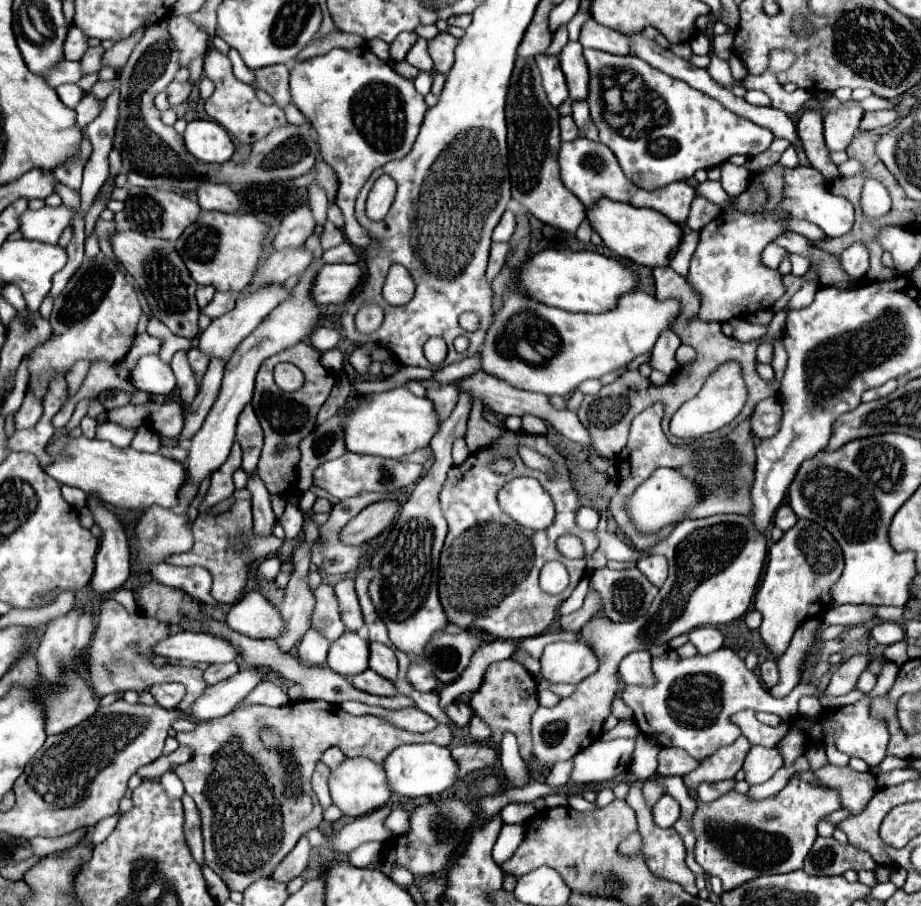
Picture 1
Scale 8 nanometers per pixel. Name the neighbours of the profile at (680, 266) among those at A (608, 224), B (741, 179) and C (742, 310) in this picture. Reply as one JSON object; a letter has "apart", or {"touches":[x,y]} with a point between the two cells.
{"A":{"touches":[675,249]},"B":"apart","C":{"touches":[691,254]}}

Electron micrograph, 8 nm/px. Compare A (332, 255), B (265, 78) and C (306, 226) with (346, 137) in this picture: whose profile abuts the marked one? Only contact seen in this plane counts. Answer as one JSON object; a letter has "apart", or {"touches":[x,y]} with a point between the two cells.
{"A":{"touches":[352,245]},"B":{"touches":[288,85]},"C":"apart"}

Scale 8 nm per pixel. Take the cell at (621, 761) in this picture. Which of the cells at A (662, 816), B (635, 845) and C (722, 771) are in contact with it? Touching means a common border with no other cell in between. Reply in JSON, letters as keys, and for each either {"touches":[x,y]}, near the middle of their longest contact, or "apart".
{"A":"apart","B":"apart","C":"apart"}

